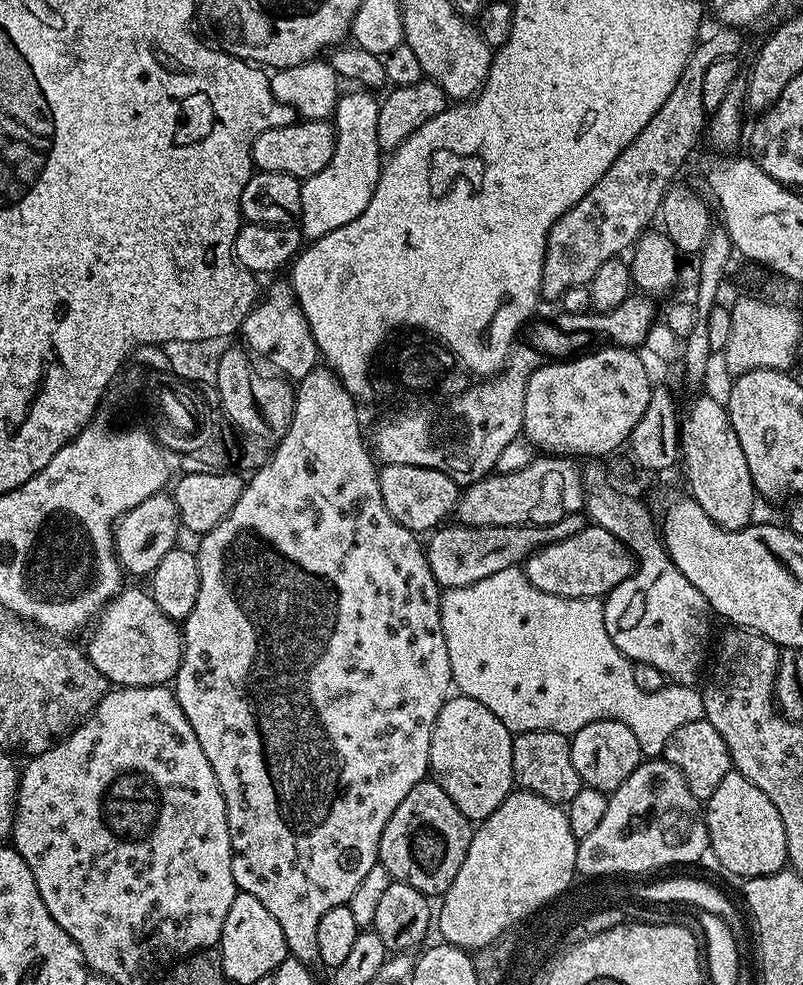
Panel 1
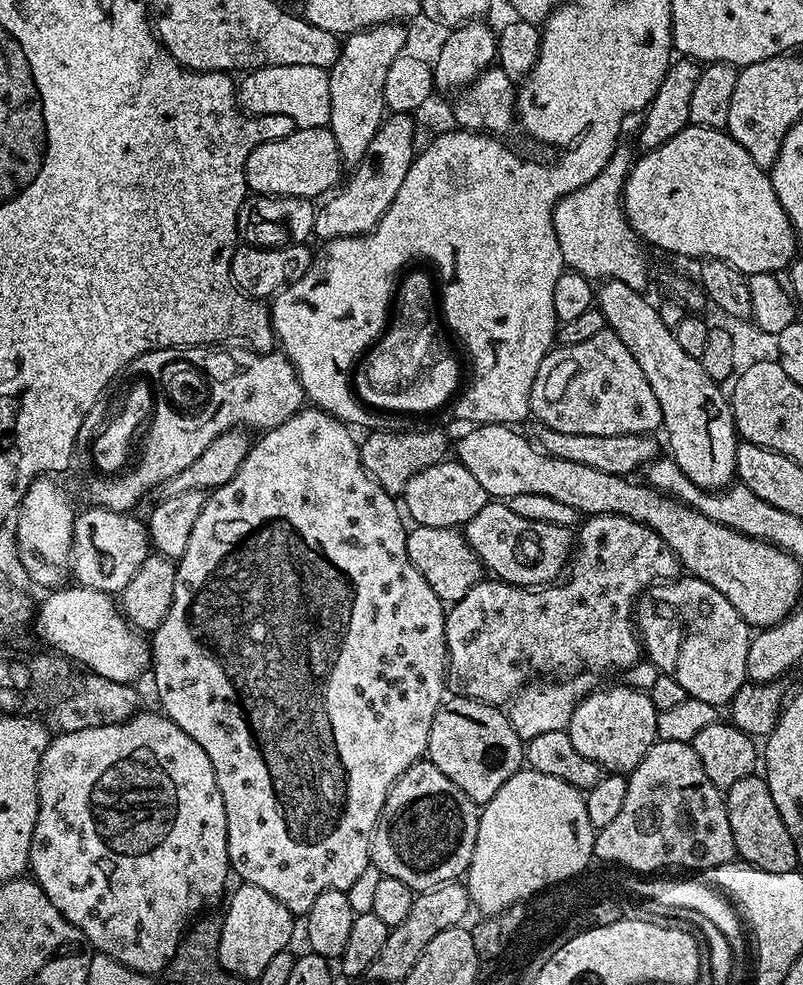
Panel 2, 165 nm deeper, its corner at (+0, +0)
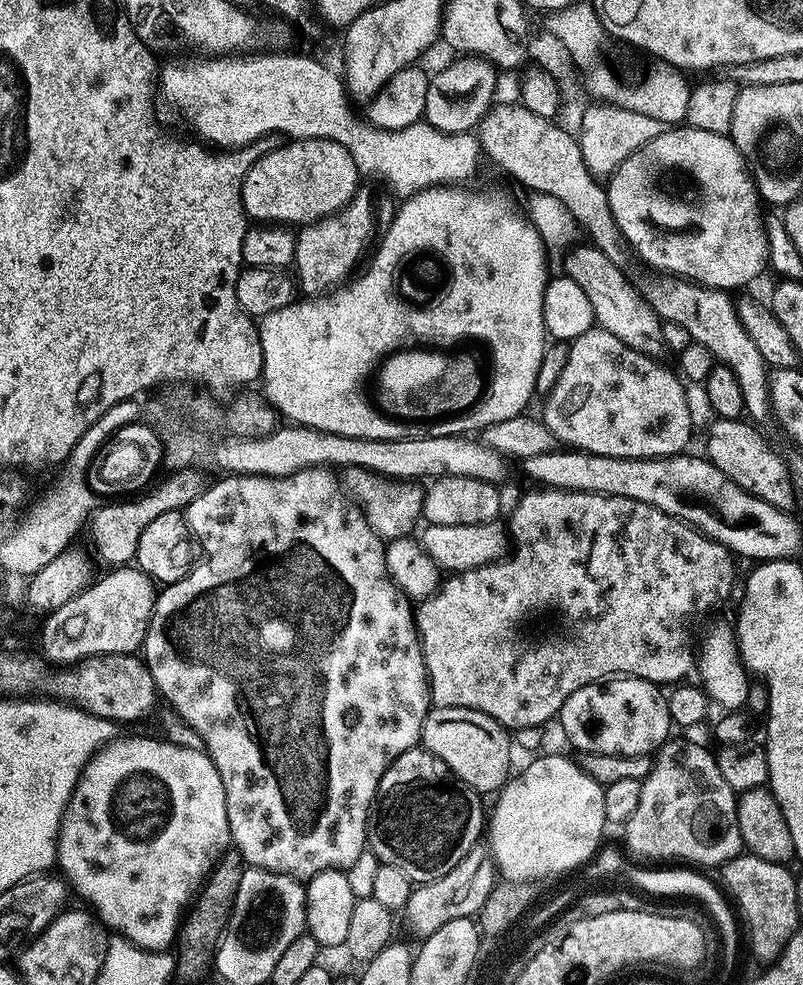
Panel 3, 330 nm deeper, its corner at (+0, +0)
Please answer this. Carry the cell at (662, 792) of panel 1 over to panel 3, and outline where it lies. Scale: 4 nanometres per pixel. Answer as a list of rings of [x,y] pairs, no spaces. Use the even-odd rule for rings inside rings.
[[[688,744],[673,760],[665,764],[655,763],[652,772],[642,781],[642,798],[638,810],[623,825],[624,840],[636,856],[645,856],[648,862],[679,862],[684,866],[699,866],[709,870],[717,864],[723,866],[735,856],[741,855],[745,847],[738,830],[738,793],[722,778],[719,759],[708,753],[700,744]]]

